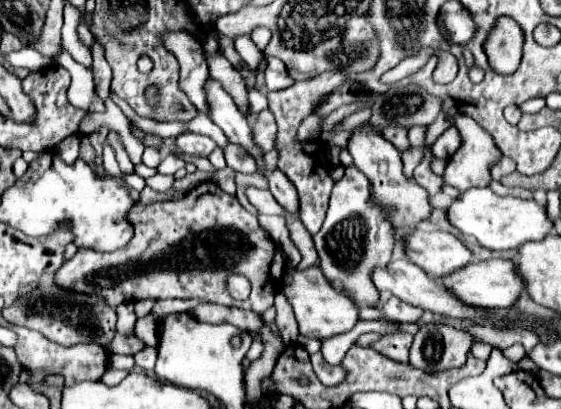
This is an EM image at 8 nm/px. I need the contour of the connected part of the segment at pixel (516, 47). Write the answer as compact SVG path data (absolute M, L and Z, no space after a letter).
M501 17L485 43L489 65L501 75L511 75L519 67L521 47L523 31L509 17Z

